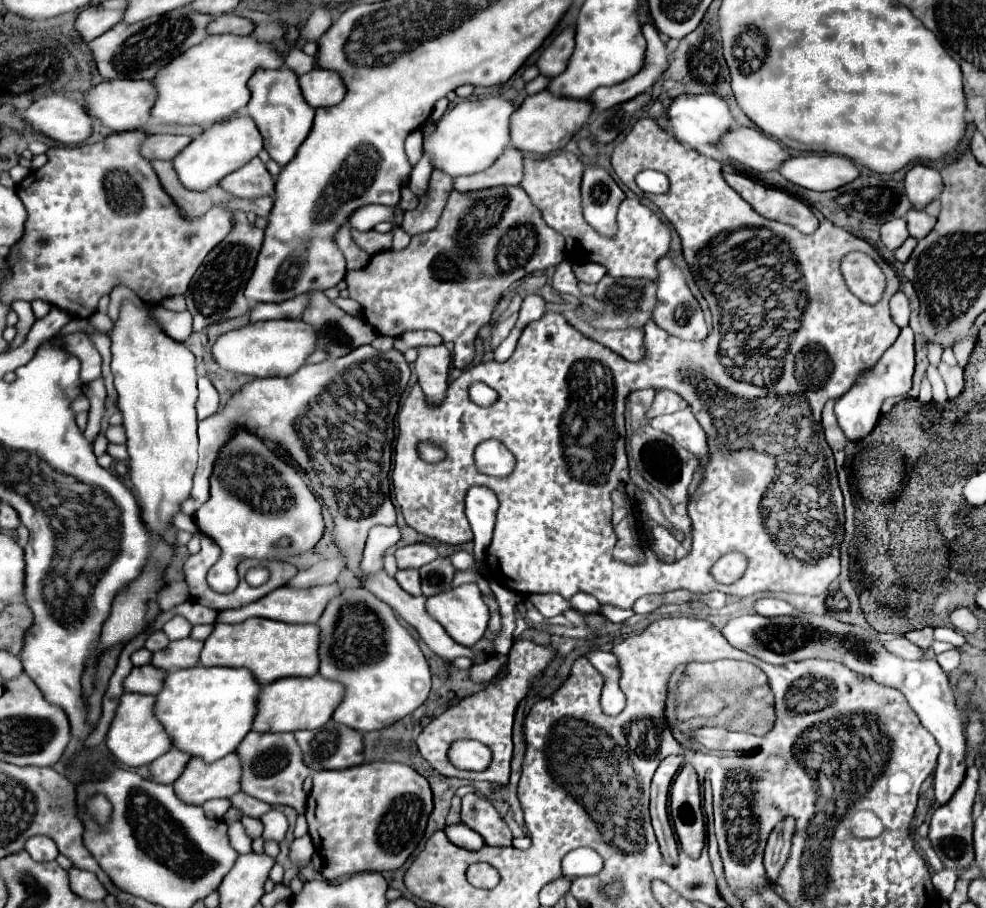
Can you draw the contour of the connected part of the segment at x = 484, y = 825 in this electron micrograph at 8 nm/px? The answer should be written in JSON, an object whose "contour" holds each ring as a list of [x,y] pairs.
{"contour":[[[468,793],[461,799],[461,821],[480,833],[488,845],[508,847],[512,843],[512,833],[504,819],[488,799],[476,793]]]}

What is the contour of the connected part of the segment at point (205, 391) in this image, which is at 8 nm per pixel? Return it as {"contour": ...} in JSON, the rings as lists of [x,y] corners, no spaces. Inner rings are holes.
{"contour":[[[208,377],[198,379],[198,391],[200,391],[200,397],[196,401],[198,419],[206,419],[208,415],[214,415],[218,411],[220,397],[218,397],[218,391],[214,389],[214,385],[210,383]]]}

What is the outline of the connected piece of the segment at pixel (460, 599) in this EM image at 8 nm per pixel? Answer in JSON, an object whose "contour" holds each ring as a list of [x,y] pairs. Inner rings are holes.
{"contour":[[[476,583],[460,585],[456,589],[428,597],[426,611],[430,613],[432,619],[436,619],[446,629],[446,633],[450,637],[454,637],[460,645],[466,645],[466,647],[472,647],[484,635],[486,625],[488,625],[488,607],[482,601],[482,595],[480,595],[480,589]]]}

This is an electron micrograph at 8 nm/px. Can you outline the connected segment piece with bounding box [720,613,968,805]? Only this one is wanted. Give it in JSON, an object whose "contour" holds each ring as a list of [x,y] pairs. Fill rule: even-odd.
{"contour":[[[746,613],[740,617],[730,619],[724,629],[720,629],[724,639],[740,649],[746,651],[766,663],[772,665],[786,665],[790,661],[802,661],[802,659],[832,659],[840,661],[852,671],[866,675],[882,685],[894,687],[902,691],[910,703],[910,707],[920,717],[922,725],[936,737],[940,745],[938,765],[934,771],[934,793],[939,805],[946,804],[958,791],[966,777],[966,735],[960,719],[960,711],[954,703],[954,693],[948,683],[946,673],[940,669],[940,665],[934,659],[924,661],[906,661],[892,653],[888,653],[876,637],[856,625],[840,623],[832,617],[820,617],[820,615],[808,615],[800,613],[796,617],[762,617],[758,613]]]}

